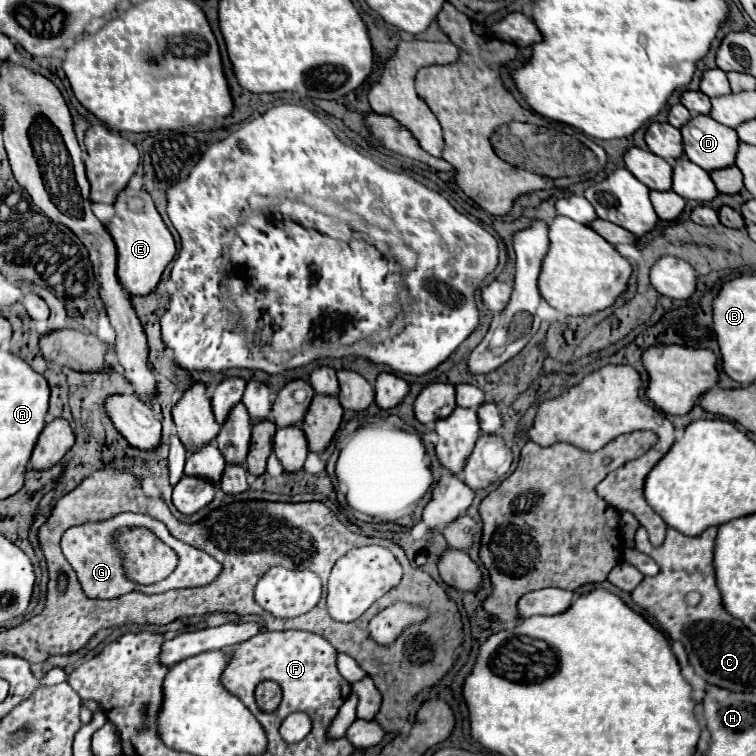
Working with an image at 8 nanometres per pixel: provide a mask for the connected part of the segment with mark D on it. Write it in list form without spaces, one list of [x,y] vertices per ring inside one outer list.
[[[692,115],[688,125],[682,125],[682,145],[686,157],[706,171],[734,165],[738,135],[734,129],[720,125],[708,115]]]

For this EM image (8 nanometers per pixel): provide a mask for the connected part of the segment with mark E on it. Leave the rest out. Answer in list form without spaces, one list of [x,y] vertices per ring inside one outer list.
[[[124,189],[114,203],[114,211],[116,213],[106,225],[106,229],[112,235],[118,253],[116,261],[118,281],[130,297],[146,297],[156,289],[162,271],[172,261],[176,253],[176,243],[170,231],[166,229],[162,217],[158,215],[152,197],[146,191]]]

